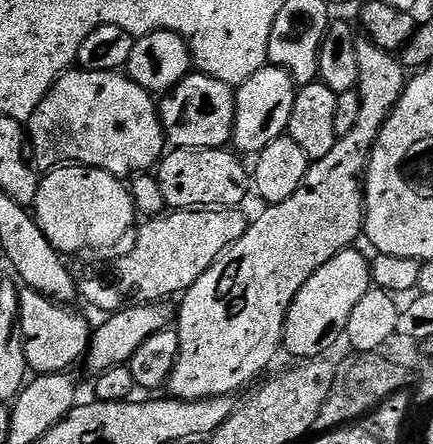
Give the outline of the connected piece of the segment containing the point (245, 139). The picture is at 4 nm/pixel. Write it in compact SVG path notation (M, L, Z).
M267 64L254 75L250 75L250 79L243 81L236 89L236 122L231 144L237 145L235 148L241 154L258 155L270 143L274 143L274 139L285 136L297 92L298 86L292 76L276 65Z

